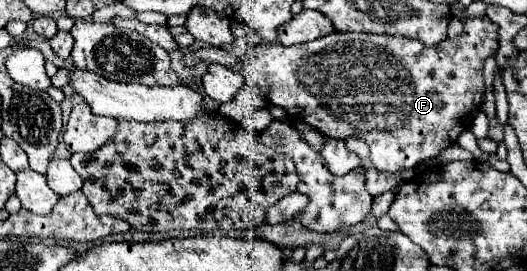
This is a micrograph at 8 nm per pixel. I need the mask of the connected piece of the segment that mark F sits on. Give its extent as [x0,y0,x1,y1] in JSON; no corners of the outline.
[233,17,499,173]

